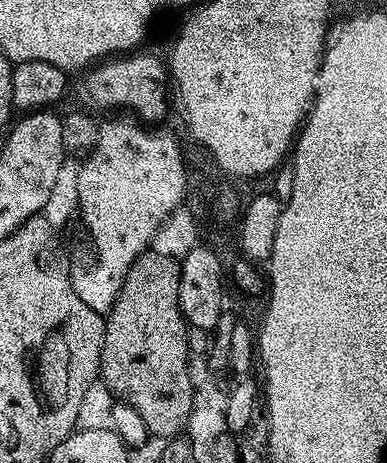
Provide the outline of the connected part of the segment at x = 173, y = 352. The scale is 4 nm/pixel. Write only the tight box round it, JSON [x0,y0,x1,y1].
[100,253,195,441]

